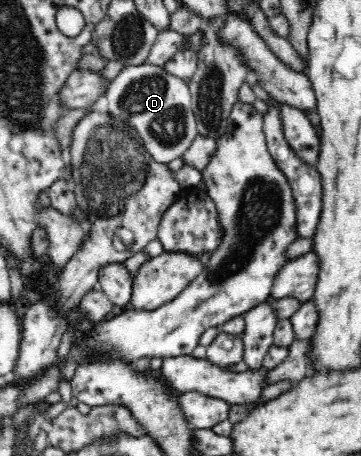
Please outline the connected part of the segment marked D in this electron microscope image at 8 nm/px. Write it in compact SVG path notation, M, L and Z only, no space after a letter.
M150 63L122 67L105 91L108 115L128 123L140 134L144 148L156 163L168 165L175 159L183 159L192 141L198 136L198 128L191 109L189 84L166 72L162 66Z

